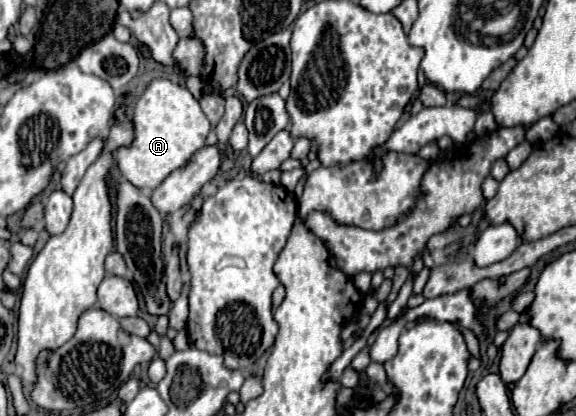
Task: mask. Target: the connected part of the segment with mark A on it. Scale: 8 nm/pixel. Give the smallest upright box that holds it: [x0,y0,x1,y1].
[116,80,210,188]

